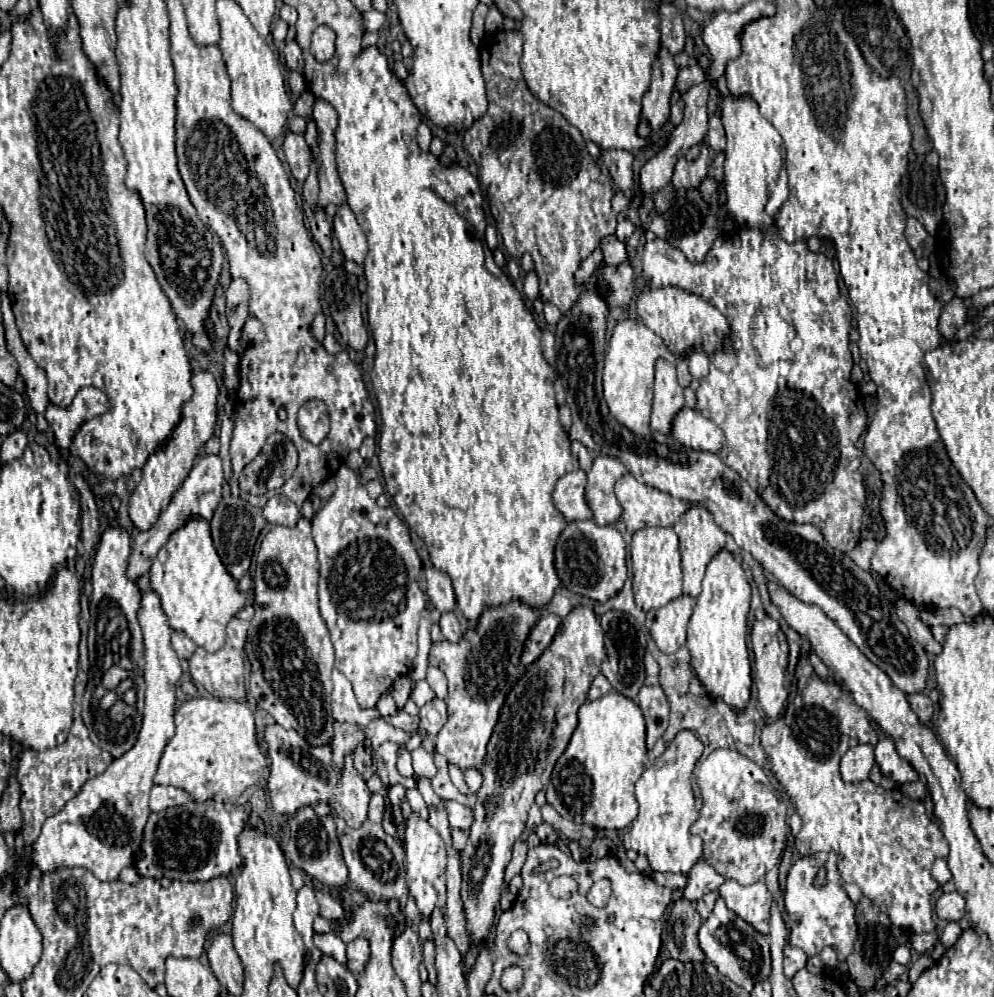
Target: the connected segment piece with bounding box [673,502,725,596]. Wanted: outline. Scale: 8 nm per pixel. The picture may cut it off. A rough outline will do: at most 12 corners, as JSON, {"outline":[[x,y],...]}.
{"outline":[[703,504],[673,526],[679,534],[683,592],[699,596],[725,532]]}

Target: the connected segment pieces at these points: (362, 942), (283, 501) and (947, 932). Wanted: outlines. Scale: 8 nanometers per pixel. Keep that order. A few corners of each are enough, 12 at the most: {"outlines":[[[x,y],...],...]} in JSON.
{"outlines":[[[357,938],[347,944],[347,968],[355,976],[365,970],[369,942]],[[283,494],[263,506],[269,524],[293,528],[299,508]],[[958,922],[943,929],[941,942],[951,947],[962,933]]]}

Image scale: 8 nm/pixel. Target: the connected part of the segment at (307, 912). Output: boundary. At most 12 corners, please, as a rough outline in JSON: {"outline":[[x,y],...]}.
{"outline":[[311,886],[297,892],[295,928],[305,940],[315,962],[321,952],[315,948],[313,920],[315,894]]}

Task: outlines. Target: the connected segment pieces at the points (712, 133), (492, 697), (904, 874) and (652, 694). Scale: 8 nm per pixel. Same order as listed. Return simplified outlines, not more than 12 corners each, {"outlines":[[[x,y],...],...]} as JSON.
{"outlines":[[[719,116],[709,118],[707,144],[721,152],[725,130]],[[485,608],[433,642],[449,682],[437,752],[483,768],[525,640],[543,608]],[[807,656],[765,724],[771,770],[803,820],[801,856],[913,934],[933,932],[947,858],[923,802],[845,788],[855,700]],[[661,686],[637,698],[647,722],[647,748],[667,728],[669,702]]]}

